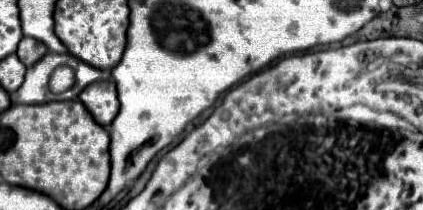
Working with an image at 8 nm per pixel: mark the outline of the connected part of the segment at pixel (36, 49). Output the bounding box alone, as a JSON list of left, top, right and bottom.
[17,37,47,67]

